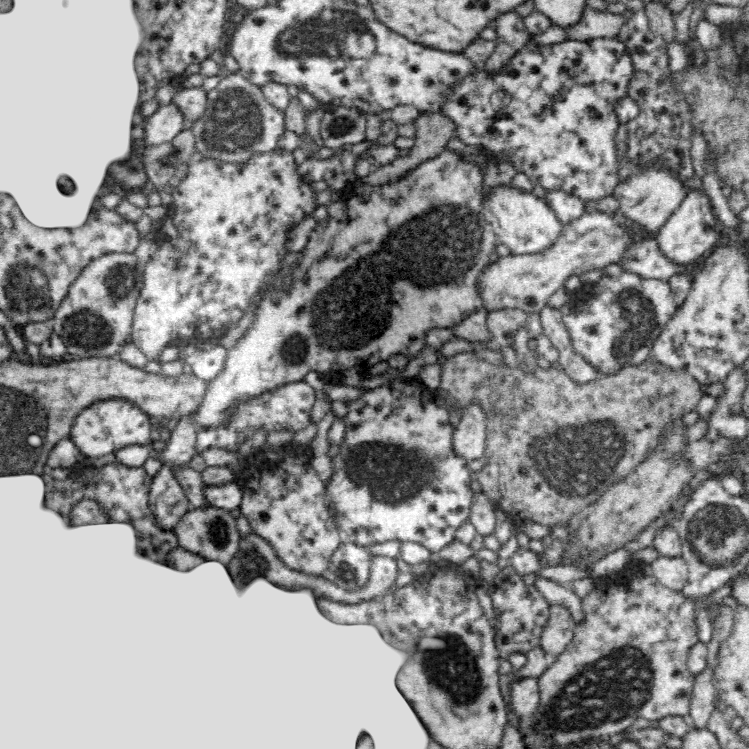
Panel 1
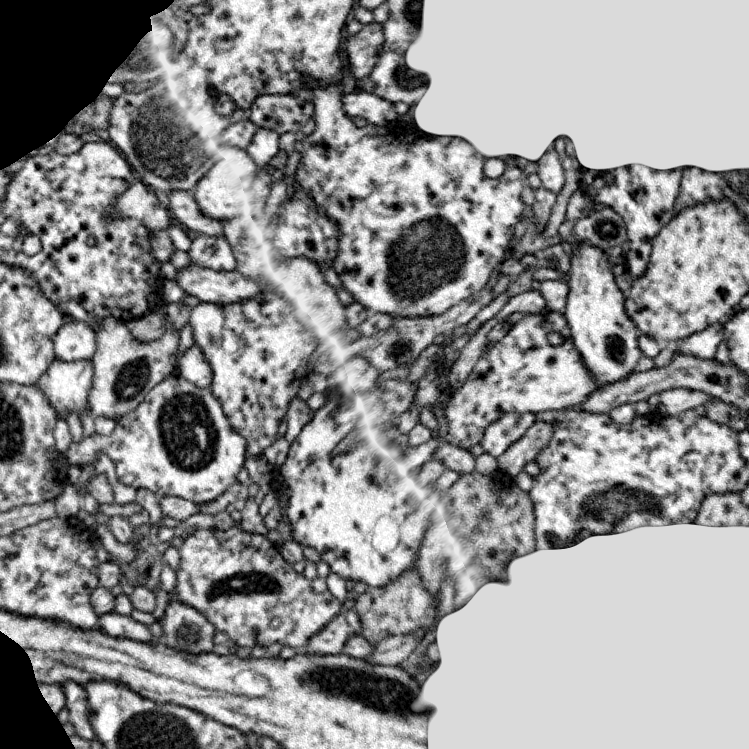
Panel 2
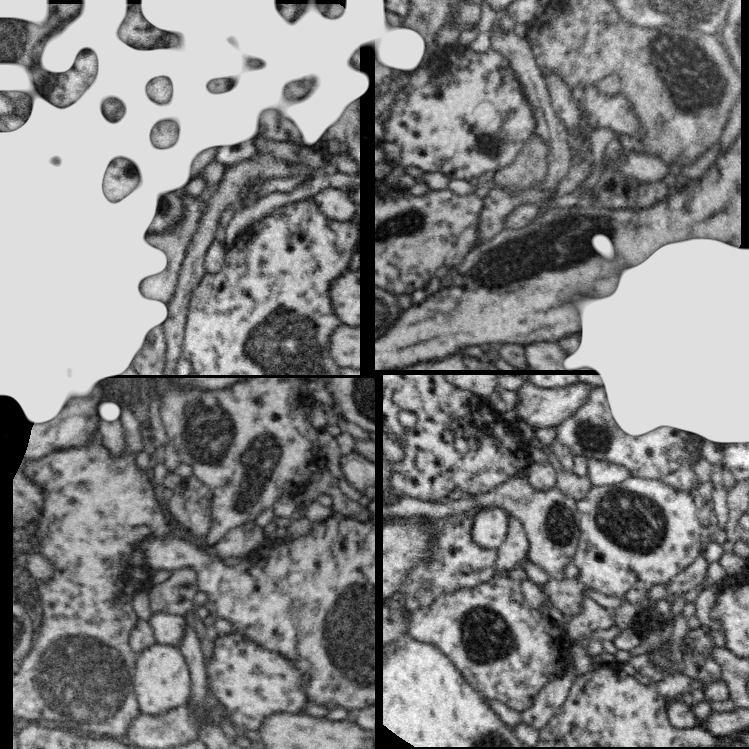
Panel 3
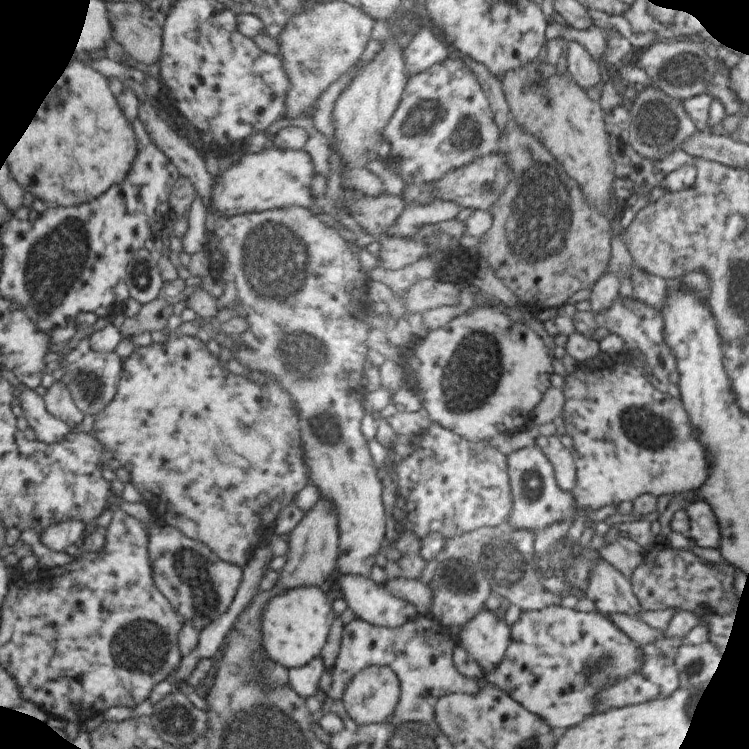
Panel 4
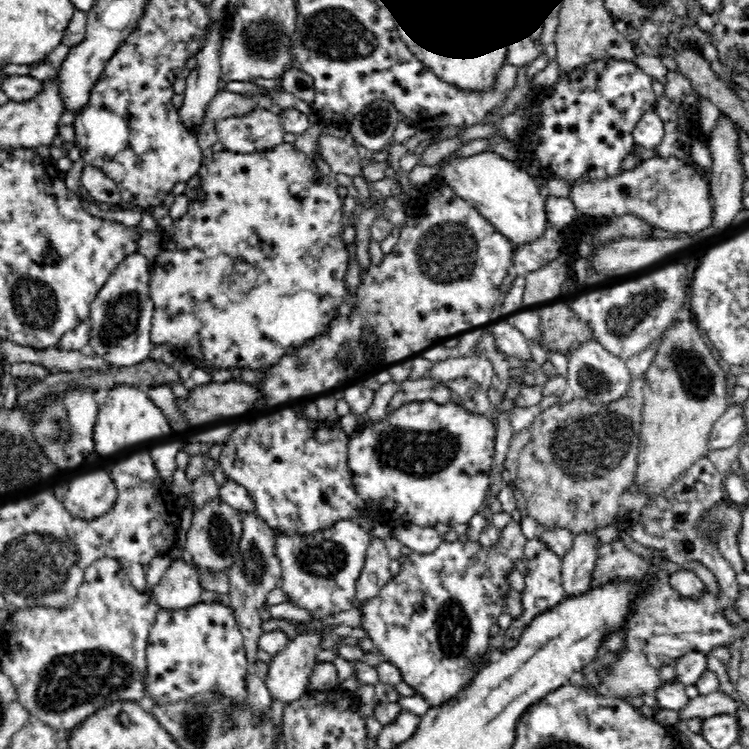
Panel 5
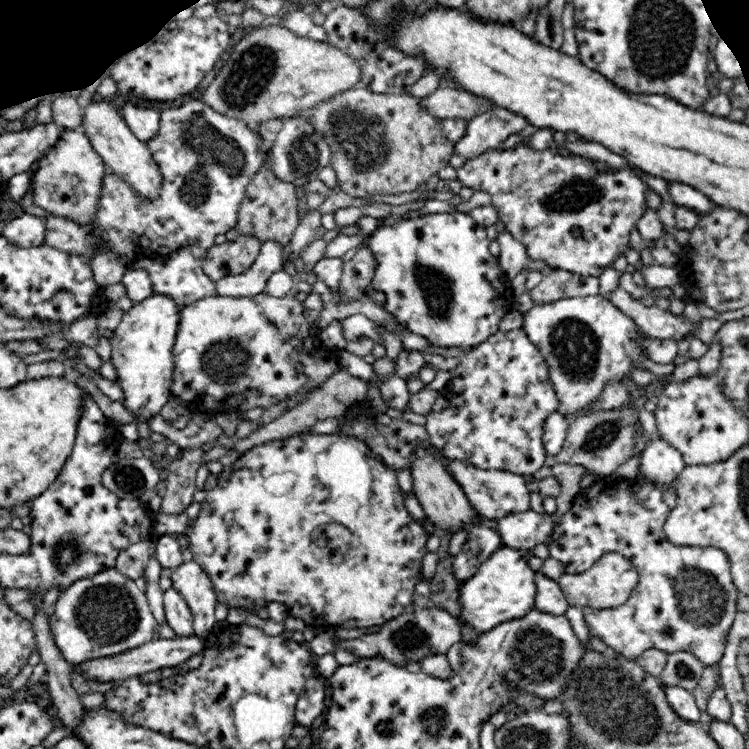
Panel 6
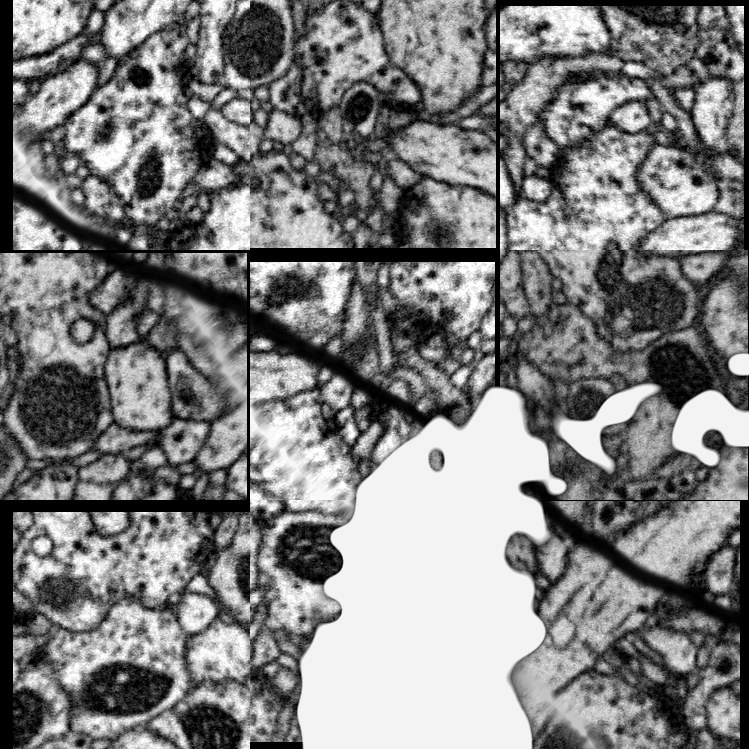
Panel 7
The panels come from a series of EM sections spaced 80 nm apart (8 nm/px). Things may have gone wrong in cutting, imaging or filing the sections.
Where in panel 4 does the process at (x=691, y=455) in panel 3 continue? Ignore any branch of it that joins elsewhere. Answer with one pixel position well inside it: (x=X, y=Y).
(x=446, y=481)

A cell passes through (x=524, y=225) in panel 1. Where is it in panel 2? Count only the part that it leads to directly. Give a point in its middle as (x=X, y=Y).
(x=604, y=336)

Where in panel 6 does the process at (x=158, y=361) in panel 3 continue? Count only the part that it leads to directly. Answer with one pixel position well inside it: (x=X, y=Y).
(x=253, y=282)

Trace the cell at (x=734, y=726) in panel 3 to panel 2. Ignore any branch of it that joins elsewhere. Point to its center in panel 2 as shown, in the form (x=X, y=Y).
(x=118, y=625)

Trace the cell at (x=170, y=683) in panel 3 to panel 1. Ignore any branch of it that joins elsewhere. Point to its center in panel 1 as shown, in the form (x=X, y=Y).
(x=106, y=428)

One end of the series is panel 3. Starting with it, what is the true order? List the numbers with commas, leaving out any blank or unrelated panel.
3, 2, 7, 6, 5, 4, 1

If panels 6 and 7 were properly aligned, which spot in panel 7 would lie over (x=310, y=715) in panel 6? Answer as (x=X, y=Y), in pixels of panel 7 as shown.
(x=87, y=188)

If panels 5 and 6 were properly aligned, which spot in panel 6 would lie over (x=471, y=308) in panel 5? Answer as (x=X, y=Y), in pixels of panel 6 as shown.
(x=268, y=319)

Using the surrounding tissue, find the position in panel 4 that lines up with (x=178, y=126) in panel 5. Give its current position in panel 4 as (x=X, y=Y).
(x=55, y=439)

